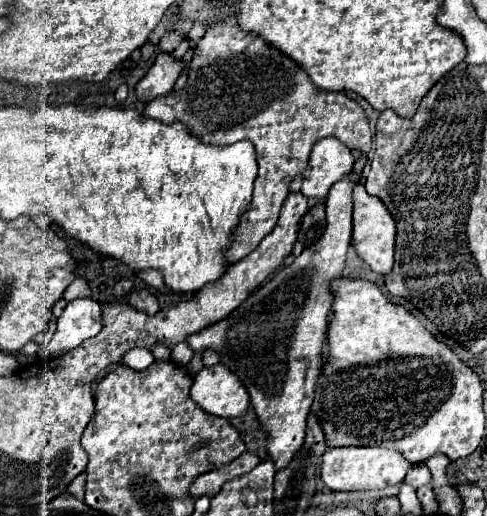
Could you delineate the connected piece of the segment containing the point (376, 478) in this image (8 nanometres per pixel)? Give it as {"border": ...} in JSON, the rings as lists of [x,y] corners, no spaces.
{"border":[[[361,446],[328,448],[322,456],[322,482],[330,490],[350,492],[350,490],[380,490],[386,486],[396,486],[404,480],[406,472],[412,468],[412,462],[404,460],[394,448]]]}

